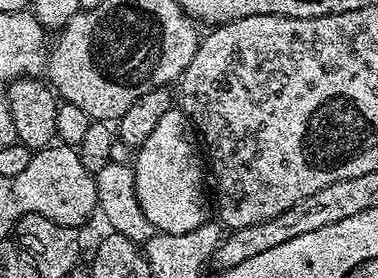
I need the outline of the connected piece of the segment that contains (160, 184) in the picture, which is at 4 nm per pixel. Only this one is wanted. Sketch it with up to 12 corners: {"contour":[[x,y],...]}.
{"contour":[[183,110],[135,151],[134,188],[162,234],[194,232],[206,166]]}

